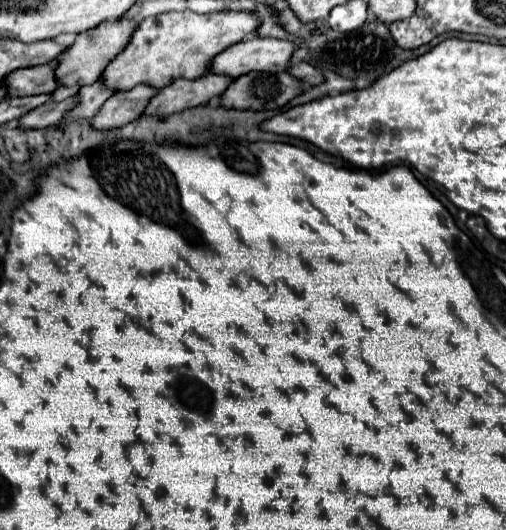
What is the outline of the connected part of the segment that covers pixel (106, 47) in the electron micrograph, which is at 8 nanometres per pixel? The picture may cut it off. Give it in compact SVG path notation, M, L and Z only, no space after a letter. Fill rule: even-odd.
M120 17L118 21L104 21L102 25L88 29L86 33L80 33L74 41L74 45L62 53L62 57L58 59L58 69L56 69L56 79L60 81L60 85L92 85L94 81L100 79L104 65L108 65L108 61L112 61L130 41L132 33L136 31L138 21L134 19L126 19Z

